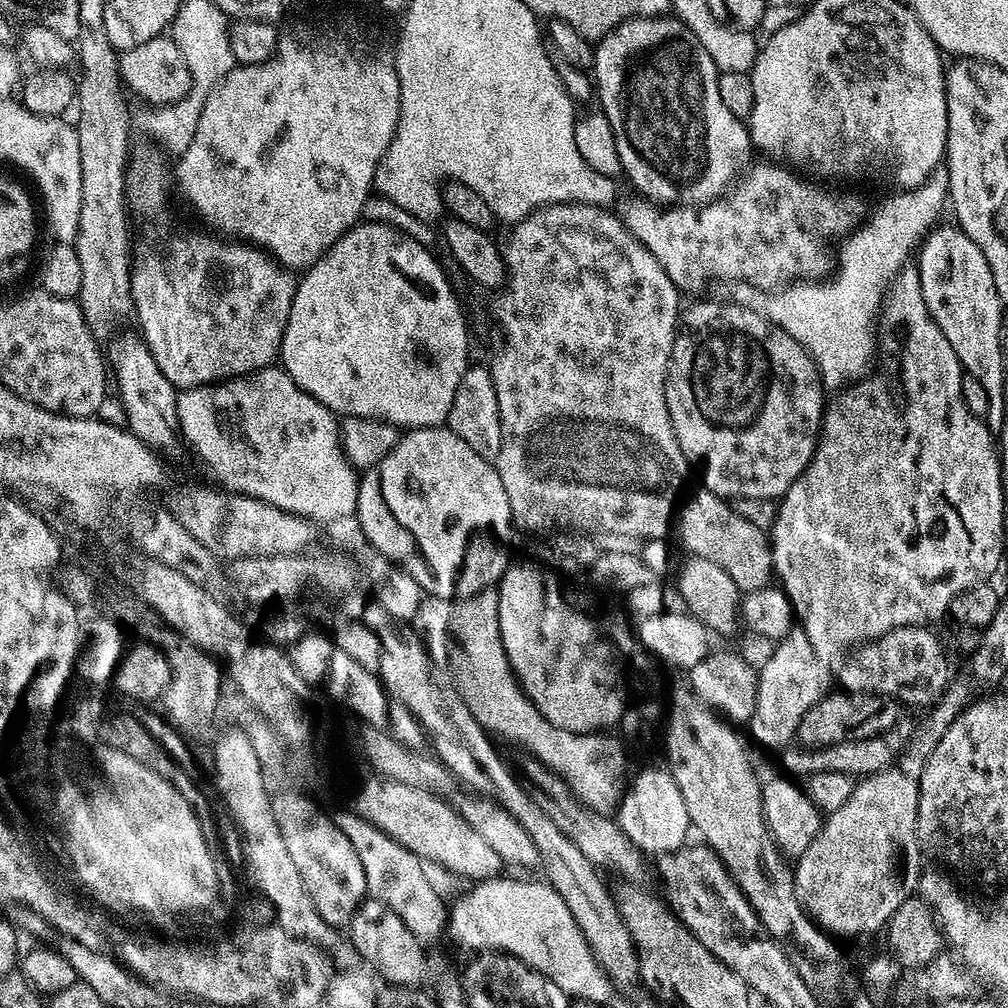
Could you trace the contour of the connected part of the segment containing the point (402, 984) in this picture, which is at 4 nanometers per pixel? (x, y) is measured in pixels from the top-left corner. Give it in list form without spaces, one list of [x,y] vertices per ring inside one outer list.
[[[371,898],[364,899],[348,921],[346,931],[347,939],[356,949],[357,957],[369,969],[374,970],[381,981],[384,979],[385,985],[397,984],[399,988],[414,988],[425,983],[423,980],[428,976],[429,962],[429,957],[424,956],[425,945],[385,903]]]

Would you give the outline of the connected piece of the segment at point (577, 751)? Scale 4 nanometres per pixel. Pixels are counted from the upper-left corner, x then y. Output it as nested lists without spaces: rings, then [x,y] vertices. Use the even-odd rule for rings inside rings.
[[[495,587],[485,588],[465,600],[428,596],[418,610],[414,627],[428,653],[446,669],[458,694],[466,706],[470,706],[470,714],[474,714],[480,724],[496,724],[497,730],[506,739],[528,744],[532,751],[529,753],[542,754],[544,763],[572,787],[572,793],[583,804],[588,804],[596,812],[608,814],[619,805],[626,788],[624,767],[628,764],[623,746],[612,734],[562,730],[542,718],[534,702],[530,702],[528,695],[520,689],[520,682],[512,672],[502,646],[498,630],[498,591]]]

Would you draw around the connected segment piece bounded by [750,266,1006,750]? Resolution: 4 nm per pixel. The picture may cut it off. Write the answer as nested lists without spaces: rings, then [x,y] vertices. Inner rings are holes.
[[[915,266],[904,267],[892,280],[892,285],[884,295],[878,317],[878,356],[881,361],[884,359],[884,365],[876,377],[873,375],[871,378],[853,383],[837,391],[833,400],[831,397],[827,401],[816,442],[816,452],[803,474],[784,492],[770,529],[772,571],[779,587],[784,589],[784,593],[794,605],[798,631],[791,638],[785,639],[777,647],[781,648],[758,668],[758,698],[750,727],[753,738],[764,748],[783,750],[793,743],[796,727],[802,722],[806,710],[810,710],[810,706],[814,706],[828,695],[834,684],[833,670],[839,669],[853,649],[868,643],[869,640],[879,640],[895,628],[915,624],[928,626],[933,623],[931,620],[945,619],[953,598],[962,594],[966,586],[982,584],[992,578],[999,570],[1000,559],[1004,556],[1006,502],[1002,498],[1000,457],[996,450],[996,442],[993,433],[988,431],[987,423],[981,417],[970,414],[970,410],[966,410],[966,402],[962,398],[962,378],[966,373],[958,362],[958,354],[954,354],[950,342],[946,342],[946,334],[938,330],[938,322],[934,322],[934,318],[930,318],[930,310],[926,310],[926,298],[922,298],[920,275]]]

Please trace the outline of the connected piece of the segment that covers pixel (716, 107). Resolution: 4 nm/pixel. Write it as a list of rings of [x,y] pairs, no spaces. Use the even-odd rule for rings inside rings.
[[[675,15],[635,16],[629,20],[623,20],[617,28],[611,28],[594,48],[594,92],[598,100],[600,96],[599,107],[614,130],[623,175],[625,177],[628,175],[629,182],[640,191],[637,193],[641,197],[661,206],[702,206],[712,199],[719,199],[729,189],[733,180],[749,167],[753,159],[751,158],[754,156],[752,138],[748,134],[745,121],[734,118],[734,114],[726,110],[722,97],[718,95],[718,73],[714,62],[710,62],[710,54],[702,50],[702,42],[698,42],[698,38],[694,38],[694,34],[690,34],[687,26],[676,19]]]

